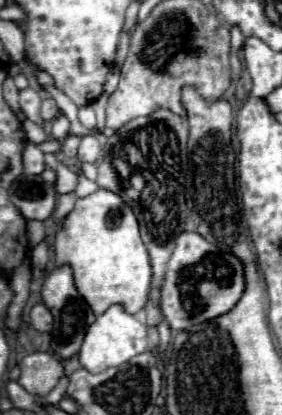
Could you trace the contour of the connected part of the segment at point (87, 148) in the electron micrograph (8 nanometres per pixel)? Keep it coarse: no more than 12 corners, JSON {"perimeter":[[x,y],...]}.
{"perimeter":[[84,136],[78,148],[80,162],[96,162],[100,144],[94,136]]}

